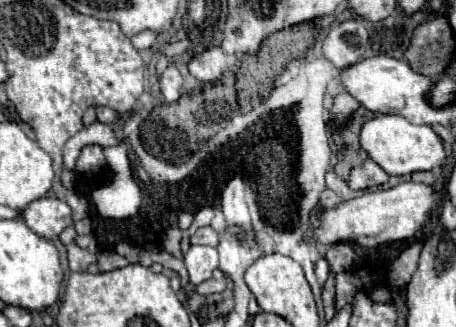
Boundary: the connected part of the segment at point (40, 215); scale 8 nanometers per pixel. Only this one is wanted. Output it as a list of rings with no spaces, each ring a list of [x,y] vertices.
[[[40,197],[34,199],[26,209],[22,209],[22,217],[26,217],[26,225],[44,237],[58,237],[62,229],[72,223],[70,207],[56,197]]]

